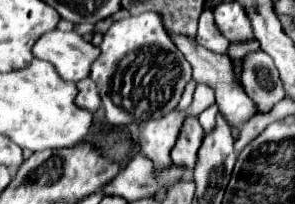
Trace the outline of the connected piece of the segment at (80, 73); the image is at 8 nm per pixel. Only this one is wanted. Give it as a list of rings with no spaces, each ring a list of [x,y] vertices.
[[[50,31],[34,45],[34,57],[56,67],[64,81],[82,81],[88,77],[92,63],[98,59],[98,47],[88,43],[80,33]]]

